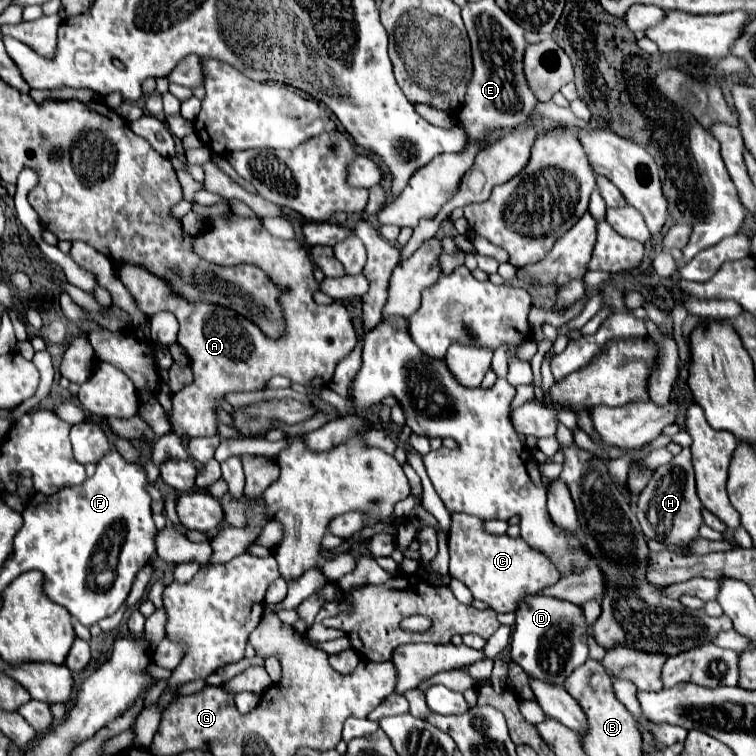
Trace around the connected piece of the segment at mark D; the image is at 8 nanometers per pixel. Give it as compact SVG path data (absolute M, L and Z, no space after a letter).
M525 595L519 601L515 615L517 621L511 633L511 659L519 663L527 675L553 685L561 685L573 673L573 669L587 661L589 625L581 605L549 595Z

